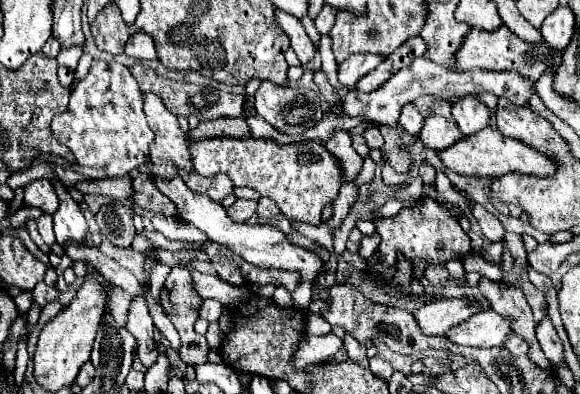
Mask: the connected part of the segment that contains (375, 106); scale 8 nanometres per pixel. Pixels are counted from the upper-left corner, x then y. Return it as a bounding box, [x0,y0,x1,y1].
[343,55,533,127]

